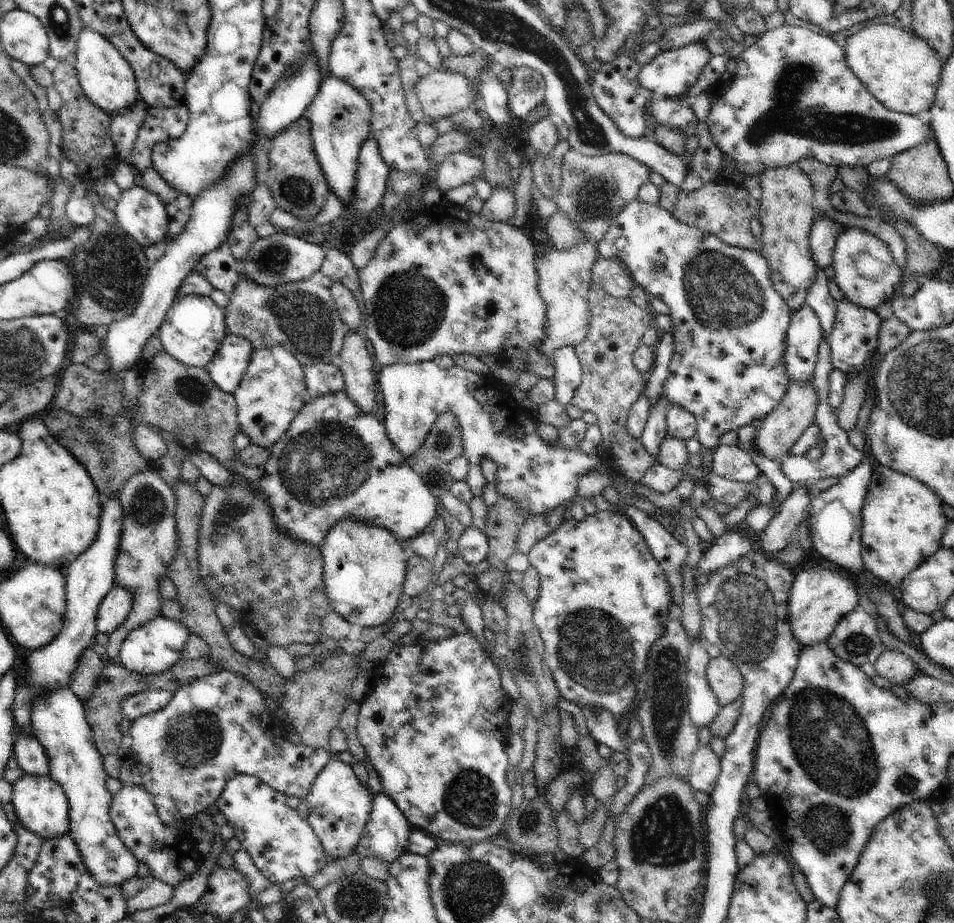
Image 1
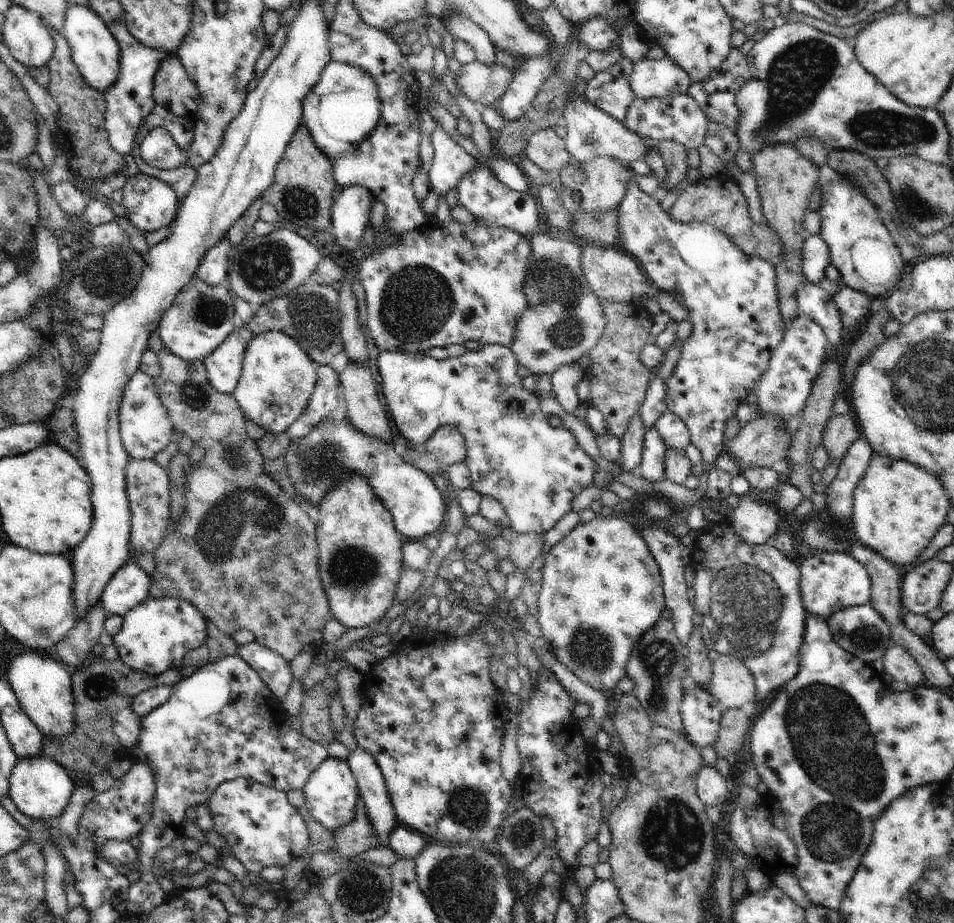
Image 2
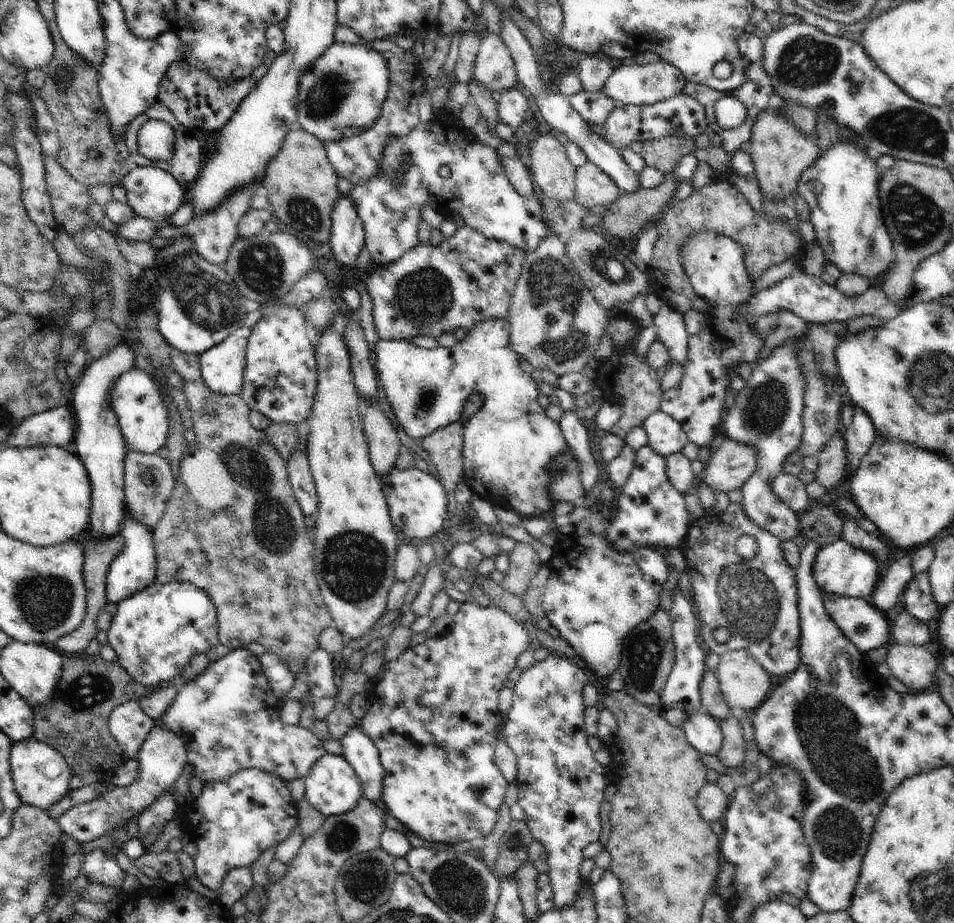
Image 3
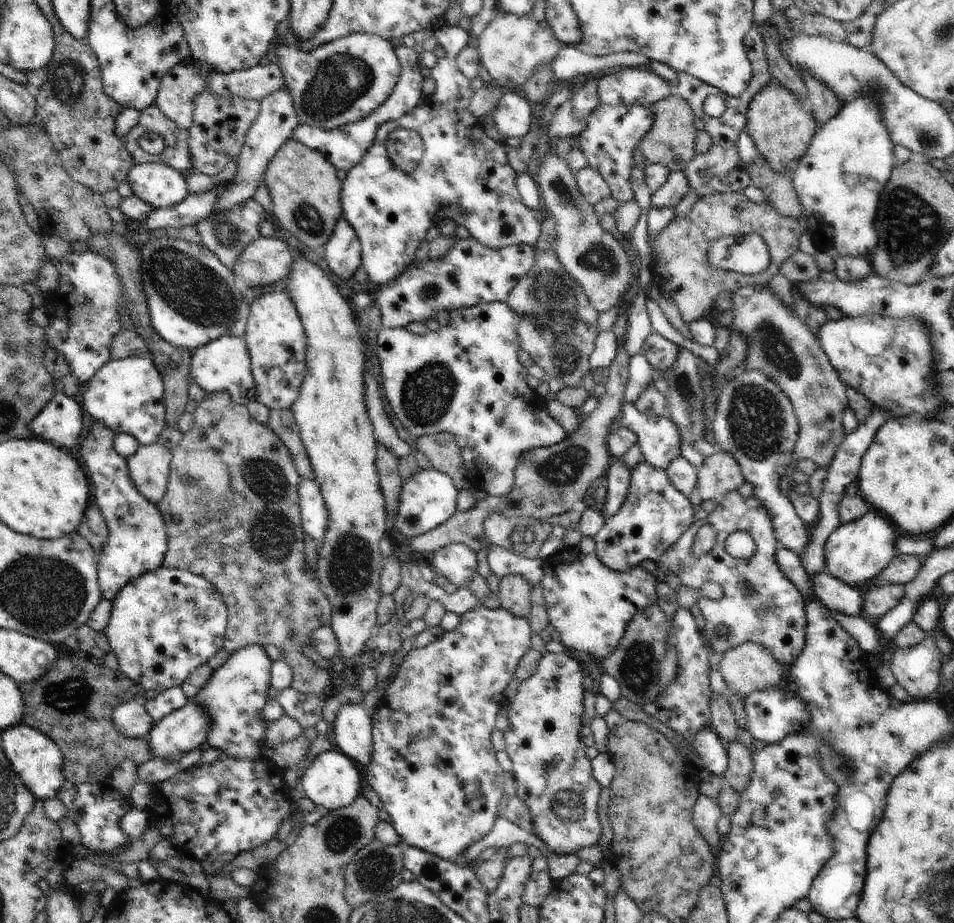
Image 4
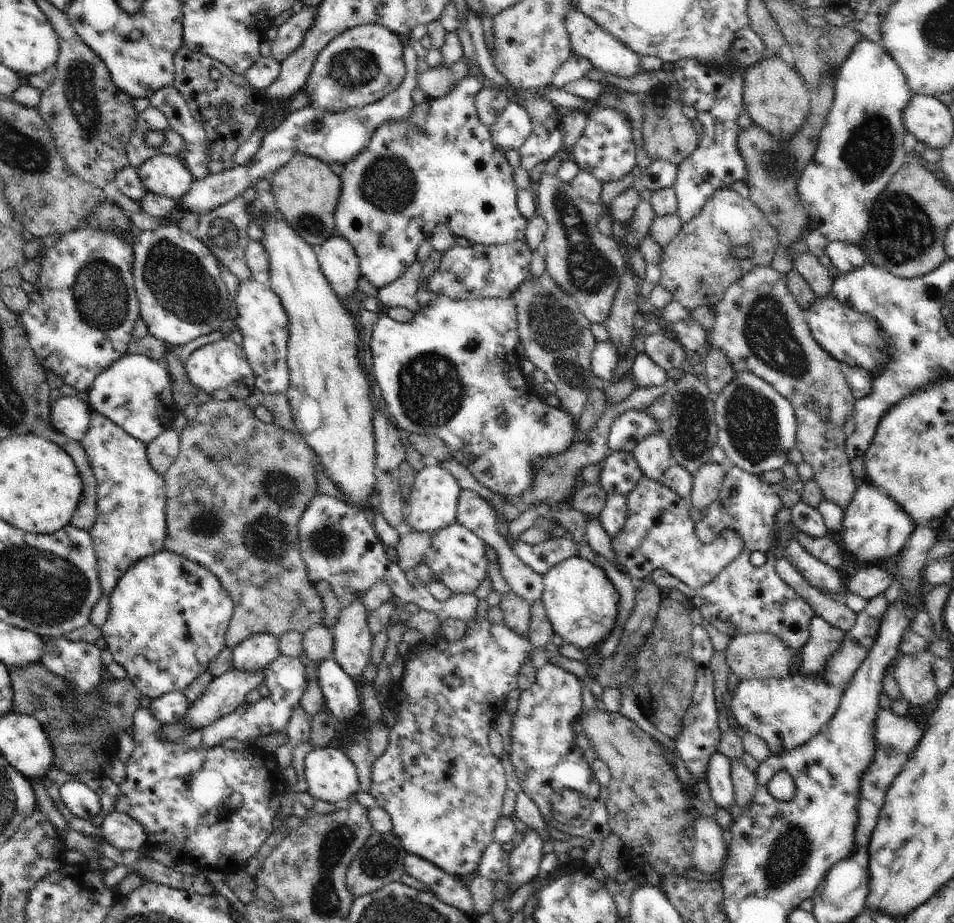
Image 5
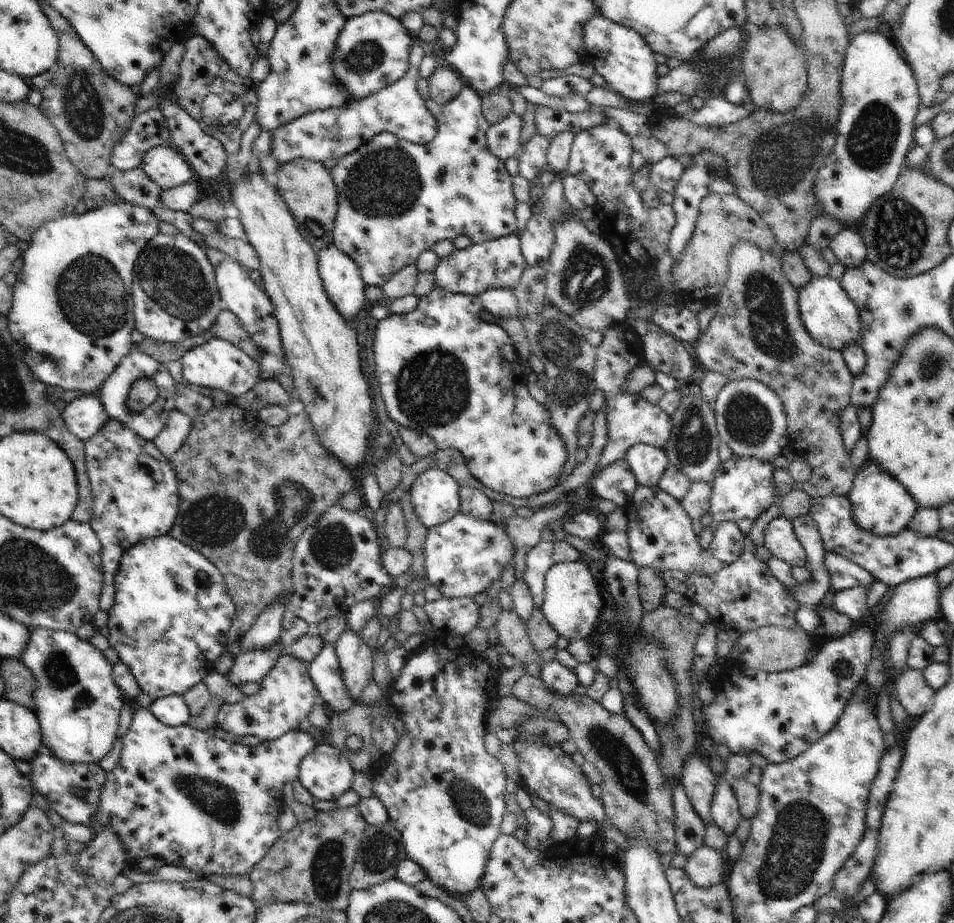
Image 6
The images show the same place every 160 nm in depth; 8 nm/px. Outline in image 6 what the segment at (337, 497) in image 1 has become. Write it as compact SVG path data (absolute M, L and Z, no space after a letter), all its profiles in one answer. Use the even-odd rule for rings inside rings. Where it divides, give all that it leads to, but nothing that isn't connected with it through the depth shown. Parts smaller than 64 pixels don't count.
M439 468L419 474L410 486L417 517L427 529L438 526L459 513L460 486L455 478Z

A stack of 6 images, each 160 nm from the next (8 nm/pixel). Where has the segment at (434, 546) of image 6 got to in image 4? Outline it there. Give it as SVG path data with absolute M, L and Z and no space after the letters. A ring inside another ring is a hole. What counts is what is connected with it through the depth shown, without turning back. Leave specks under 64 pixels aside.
M462 543L445 546L431 559L428 565L459 587L467 586L477 572L477 552Z

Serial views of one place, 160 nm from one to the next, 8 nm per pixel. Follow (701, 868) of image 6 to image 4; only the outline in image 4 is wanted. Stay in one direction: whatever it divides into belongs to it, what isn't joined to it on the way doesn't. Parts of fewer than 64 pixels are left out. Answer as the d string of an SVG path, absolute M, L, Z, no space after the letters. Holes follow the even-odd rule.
M700 795L693 806L693 823L700 834L718 852L723 837L718 834L716 823L723 816L719 800L710 796Z

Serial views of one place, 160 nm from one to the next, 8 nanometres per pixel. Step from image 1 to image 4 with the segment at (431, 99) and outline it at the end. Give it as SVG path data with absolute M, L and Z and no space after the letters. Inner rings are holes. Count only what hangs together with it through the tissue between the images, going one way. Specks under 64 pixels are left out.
M506 13L496 16L478 37L479 62L492 77L492 84L505 92L522 86L541 64L550 64L558 51L567 44L561 43L546 22L539 23L530 13L517 17Z

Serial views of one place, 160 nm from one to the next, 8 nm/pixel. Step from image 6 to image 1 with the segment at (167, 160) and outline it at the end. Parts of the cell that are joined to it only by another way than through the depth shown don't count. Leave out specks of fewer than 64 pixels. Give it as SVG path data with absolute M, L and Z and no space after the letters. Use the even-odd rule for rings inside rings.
M134 186L122 193L114 211L118 226L143 249L166 241L169 218L158 195Z

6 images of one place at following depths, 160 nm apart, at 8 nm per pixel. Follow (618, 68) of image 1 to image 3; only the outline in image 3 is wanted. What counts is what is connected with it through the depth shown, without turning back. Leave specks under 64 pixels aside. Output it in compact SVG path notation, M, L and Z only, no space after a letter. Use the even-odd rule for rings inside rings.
M603 88L595 91L585 91L569 96L569 103L580 116L592 126L601 125L609 114L618 106L619 102L613 101Z

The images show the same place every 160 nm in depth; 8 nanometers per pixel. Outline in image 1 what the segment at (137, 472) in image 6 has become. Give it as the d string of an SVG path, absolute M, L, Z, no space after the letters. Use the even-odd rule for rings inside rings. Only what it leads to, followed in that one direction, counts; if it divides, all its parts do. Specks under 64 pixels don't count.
M114 585L98 607L96 626L99 632L109 636L122 626L132 610L133 594L123 587Z

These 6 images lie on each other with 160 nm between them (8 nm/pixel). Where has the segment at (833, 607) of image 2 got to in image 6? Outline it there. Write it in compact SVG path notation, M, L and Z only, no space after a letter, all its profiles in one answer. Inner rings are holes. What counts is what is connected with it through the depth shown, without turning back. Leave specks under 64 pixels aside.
M871 461L865 462L864 466L858 469L847 497L852 505L855 525L866 532L883 537L897 535L908 528L919 507L901 482Z

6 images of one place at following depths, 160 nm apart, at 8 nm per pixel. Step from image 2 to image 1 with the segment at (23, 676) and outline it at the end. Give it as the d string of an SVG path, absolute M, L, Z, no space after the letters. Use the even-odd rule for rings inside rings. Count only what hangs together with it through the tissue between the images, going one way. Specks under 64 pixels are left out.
M68 687L37 697L31 712L33 734L42 743L50 765L50 777L66 793L69 802L69 831L80 851L86 870L103 887L121 887L135 876L139 862L122 842L109 810L113 796L106 787L109 774L98 752L83 702Z

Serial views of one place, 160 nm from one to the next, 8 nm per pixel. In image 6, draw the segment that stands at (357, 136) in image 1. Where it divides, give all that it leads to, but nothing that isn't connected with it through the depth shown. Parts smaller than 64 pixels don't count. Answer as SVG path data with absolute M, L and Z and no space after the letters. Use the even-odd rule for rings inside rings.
M374 11L348 19L337 38L337 45L331 58L337 82L345 88L350 99L363 99L376 94L400 80L408 72L409 52L412 47L412 38L406 27L400 20L391 17L389 14Z

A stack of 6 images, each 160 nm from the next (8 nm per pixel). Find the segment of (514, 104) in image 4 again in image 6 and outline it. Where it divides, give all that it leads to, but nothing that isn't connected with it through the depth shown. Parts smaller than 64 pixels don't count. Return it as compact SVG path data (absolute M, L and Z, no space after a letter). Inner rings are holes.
M514 112L504 120L490 125L486 135L488 148L503 161L516 156L522 144L522 127L522 117Z

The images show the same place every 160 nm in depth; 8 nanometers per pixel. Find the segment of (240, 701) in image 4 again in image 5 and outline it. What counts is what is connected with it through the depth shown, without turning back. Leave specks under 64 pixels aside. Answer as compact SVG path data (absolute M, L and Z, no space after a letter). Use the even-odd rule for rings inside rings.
M258 632L240 642L232 654L233 670L266 671L266 668L280 655L280 638L270 632Z

